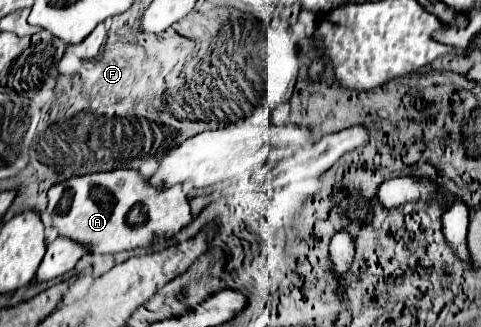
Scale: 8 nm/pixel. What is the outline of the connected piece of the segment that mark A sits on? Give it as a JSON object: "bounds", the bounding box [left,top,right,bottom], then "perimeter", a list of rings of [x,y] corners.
{"bounds":[48,169,192,253],"perimeter":[[[138,169],[88,173],[52,185],[48,191],[48,213],[62,237],[86,245],[90,253],[118,253],[146,247],[154,239],[170,239],[192,221],[188,197],[180,185],[150,189],[146,175]]]}

